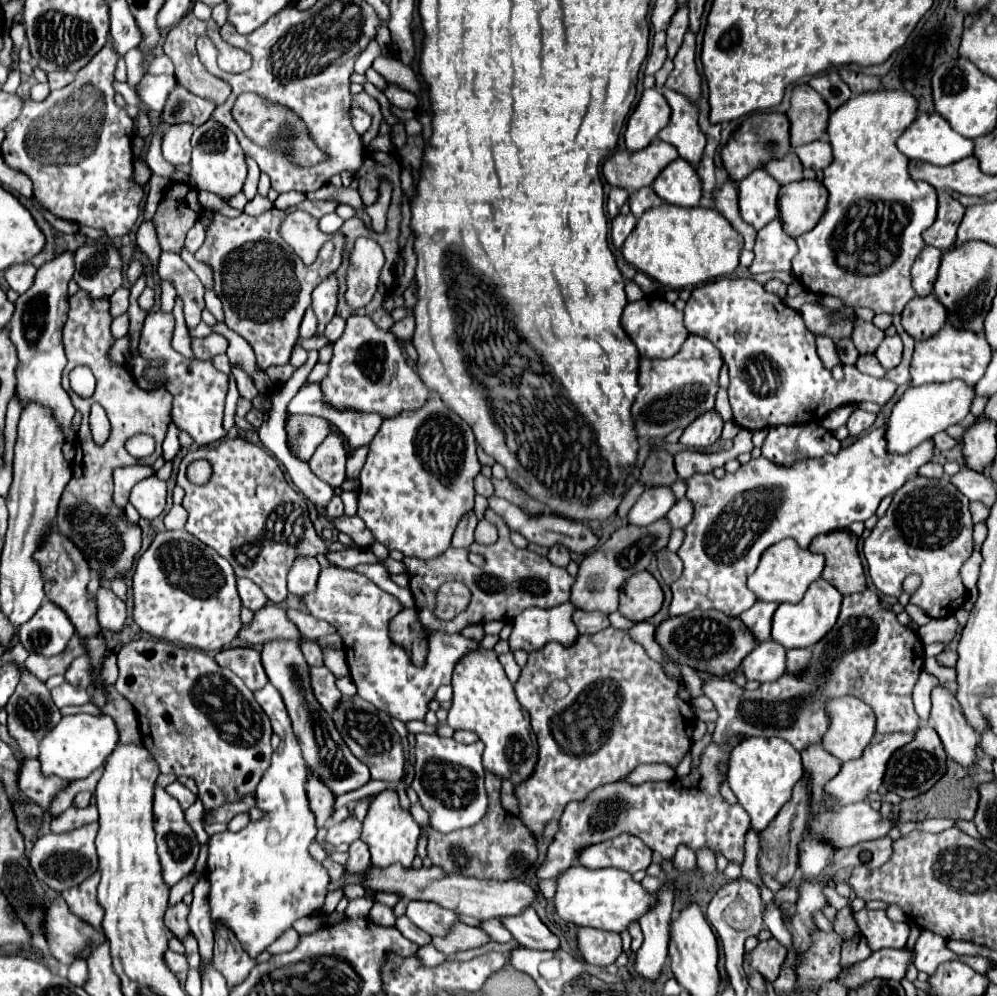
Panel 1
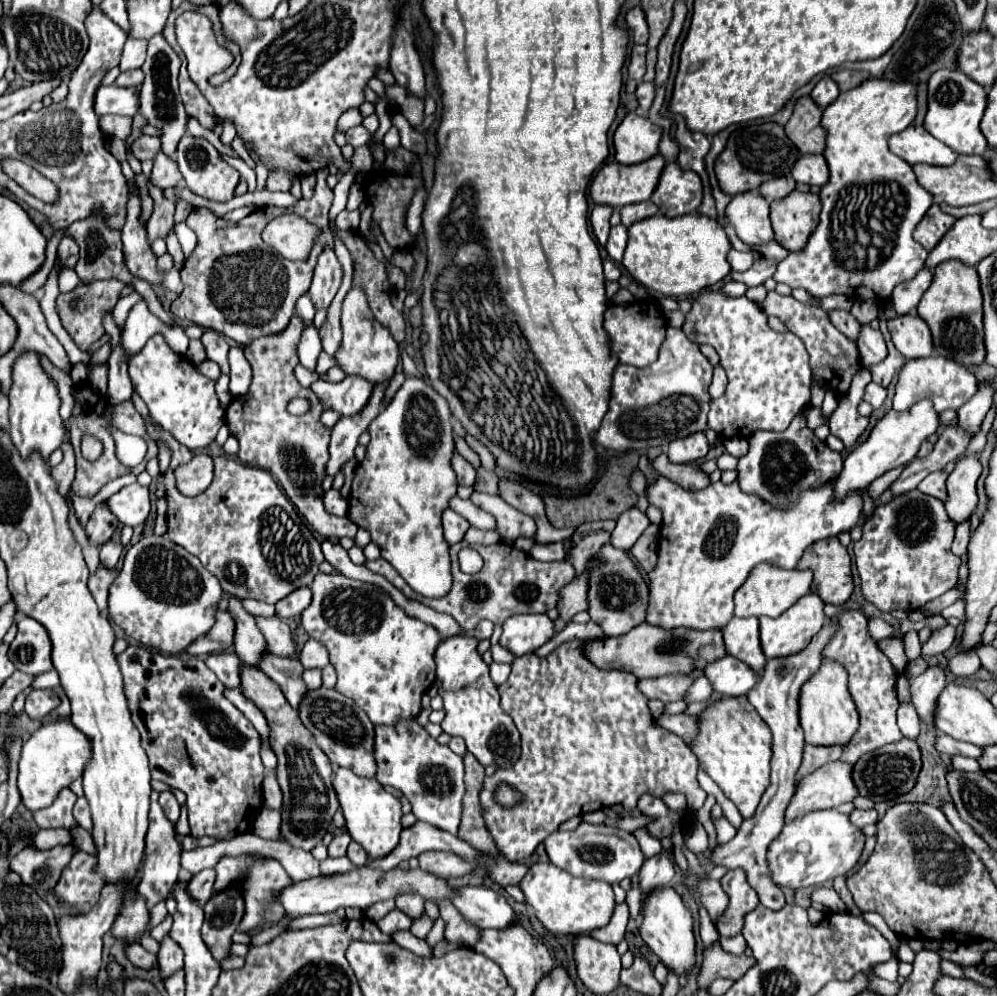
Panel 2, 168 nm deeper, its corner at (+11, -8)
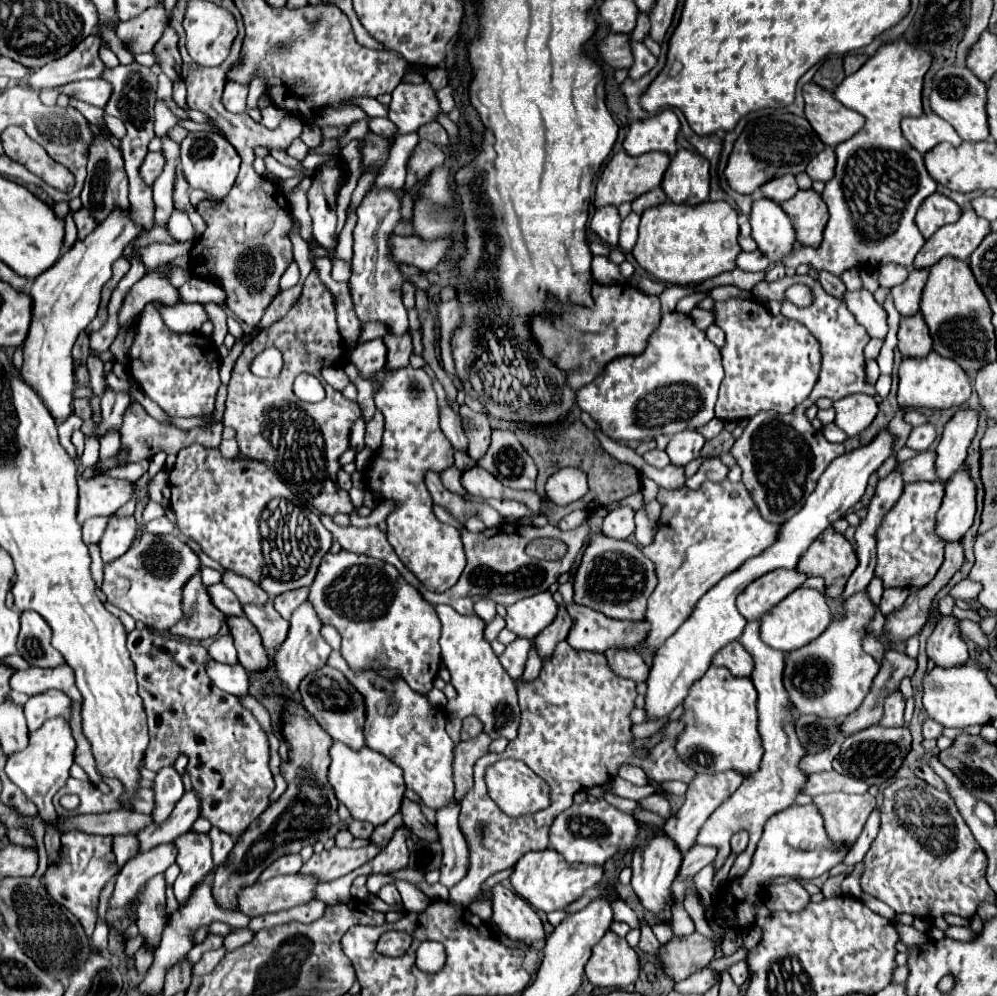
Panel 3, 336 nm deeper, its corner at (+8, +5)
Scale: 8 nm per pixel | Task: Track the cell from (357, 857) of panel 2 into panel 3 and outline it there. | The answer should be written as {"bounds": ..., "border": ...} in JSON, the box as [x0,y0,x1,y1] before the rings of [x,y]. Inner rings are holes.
{"bounds":[348,819,374,839],"border":[[[352,819],[352,821],[348,823],[348,831],[350,831],[354,837],[370,839],[370,835],[372,835],[374,827],[372,827],[370,823],[364,823],[364,821],[356,821],[356,819]]]}

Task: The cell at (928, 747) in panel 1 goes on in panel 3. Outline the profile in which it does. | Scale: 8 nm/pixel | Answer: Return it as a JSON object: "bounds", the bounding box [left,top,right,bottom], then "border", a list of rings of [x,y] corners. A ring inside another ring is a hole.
{"bounds":[832,725,912,785],"border":[[[874,725],[872,729],[862,729],[860,733],[846,737],[846,741],[840,747],[840,753],[832,761],[832,767],[840,775],[862,779],[868,785],[880,785],[886,779],[894,777],[894,773],[900,769],[904,757],[910,751],[910,741],[912,741],[910,731],[906,727],[888,729],[888,727],[882,727],[882,725]]]}

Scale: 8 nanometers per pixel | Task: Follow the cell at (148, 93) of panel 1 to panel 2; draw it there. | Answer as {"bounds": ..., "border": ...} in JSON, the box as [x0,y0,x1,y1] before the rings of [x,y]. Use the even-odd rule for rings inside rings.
{"bounds":[95,86,139,118],"border":[[[101,86],[95,94],[95,112],[97,116],[121,114],[133,118],[139,112],[139,94],[135,88]]]}

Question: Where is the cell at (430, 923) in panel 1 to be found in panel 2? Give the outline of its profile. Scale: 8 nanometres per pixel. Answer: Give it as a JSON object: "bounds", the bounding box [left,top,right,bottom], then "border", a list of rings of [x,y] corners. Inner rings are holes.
{"bounds":[395,894,423,920],"border":[[[403,894],[395,902],[397,902],[397,908],[401,912],[405,912],[411,920],[417,920],[423,916],[423,900],[421,898],[411,896],[411,894]]]}

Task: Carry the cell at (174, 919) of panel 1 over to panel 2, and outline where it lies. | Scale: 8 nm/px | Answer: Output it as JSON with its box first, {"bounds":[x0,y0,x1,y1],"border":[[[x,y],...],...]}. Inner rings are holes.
{"bounds":[159,936,183,978],"border":[[[165,936],[161,940],[161,948],[159,948],[159,970],[161,976],[167,978],[169,974],[173,974],[175,970],[183,968],[183,954],[181,954],[181,946],[177,946],[173,942],[173,938]]]}

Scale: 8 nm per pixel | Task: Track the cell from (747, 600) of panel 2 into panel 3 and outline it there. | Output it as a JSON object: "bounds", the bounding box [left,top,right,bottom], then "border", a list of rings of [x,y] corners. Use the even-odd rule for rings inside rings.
{"bounds":[738,569,806,621],"border":[[[776,569],[760,579],[752,581],[740,595],[738,595],[738,611],[748,621],[760,621],[766,613],[770,613],[784,597],[796,591],[806,581],[804,573],[796,569]]]}

